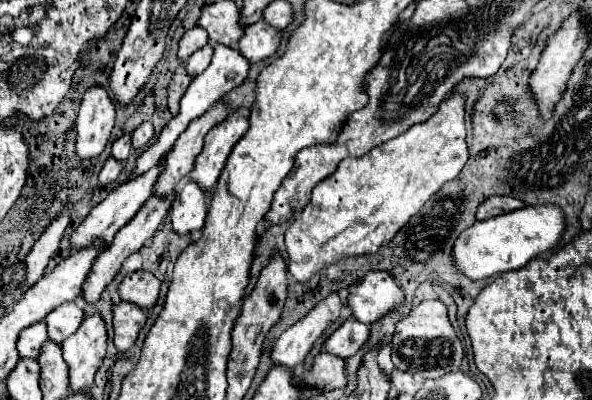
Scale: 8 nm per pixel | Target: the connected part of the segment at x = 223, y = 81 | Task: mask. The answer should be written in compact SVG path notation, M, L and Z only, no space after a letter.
M216 44L216 46L214 46L214 56L212 56L210 66L204 70L204 74L200 74L200 78L194 78L192 84L188 86L188 90L186 90L186 94L184 94L184 98L182 98L182 102L180 102L180 114L174 116L174 118L164 126L164 130L160 132L158 140L138 158L132 176L138 176L138 174L150 170L150 168L158 162L158 158L160 158L162 154L166 154L166 152L174 146L174 142L176 142L178 136L188 128L188 124L190 124L194 118L198 118L200 114L204 114L208 108L212 108L224 94L228 94L230 90L238 88L238 86L246 80L248 72L250 72L250 60L244 58L244 56L240 54L240 50L234 50L234 48Z

